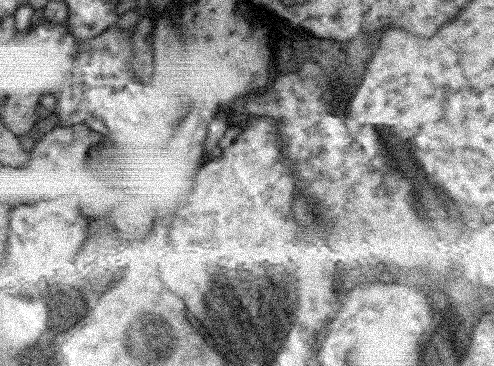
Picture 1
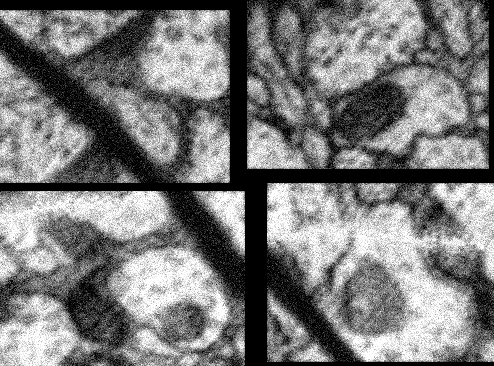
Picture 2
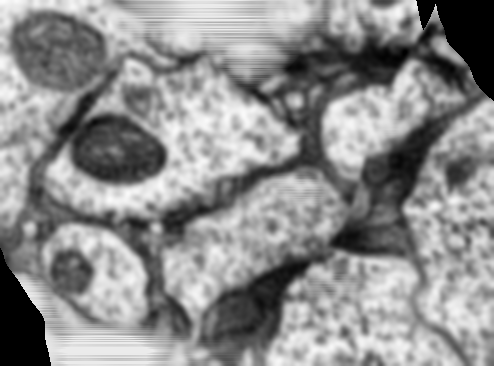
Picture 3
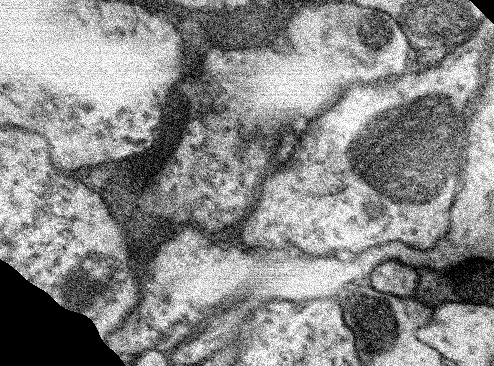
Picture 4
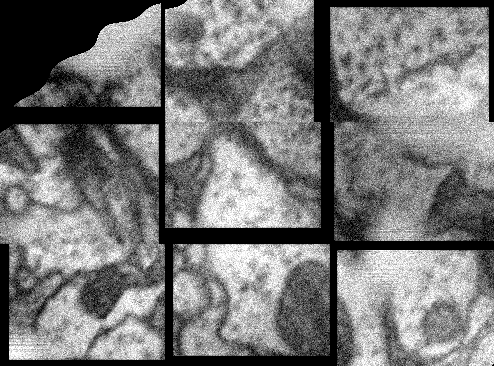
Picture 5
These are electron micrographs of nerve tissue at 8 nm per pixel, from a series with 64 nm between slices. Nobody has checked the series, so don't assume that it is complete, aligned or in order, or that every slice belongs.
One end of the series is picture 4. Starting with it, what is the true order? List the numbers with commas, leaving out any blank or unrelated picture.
4, 1, 2, 5, 3

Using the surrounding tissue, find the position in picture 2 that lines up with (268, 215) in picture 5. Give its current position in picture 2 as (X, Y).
(223, 204)

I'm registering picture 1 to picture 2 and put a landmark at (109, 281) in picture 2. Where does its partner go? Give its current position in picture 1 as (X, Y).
(432, 305)

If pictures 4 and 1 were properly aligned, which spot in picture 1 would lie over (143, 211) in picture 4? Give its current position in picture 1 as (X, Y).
(308, 63)

